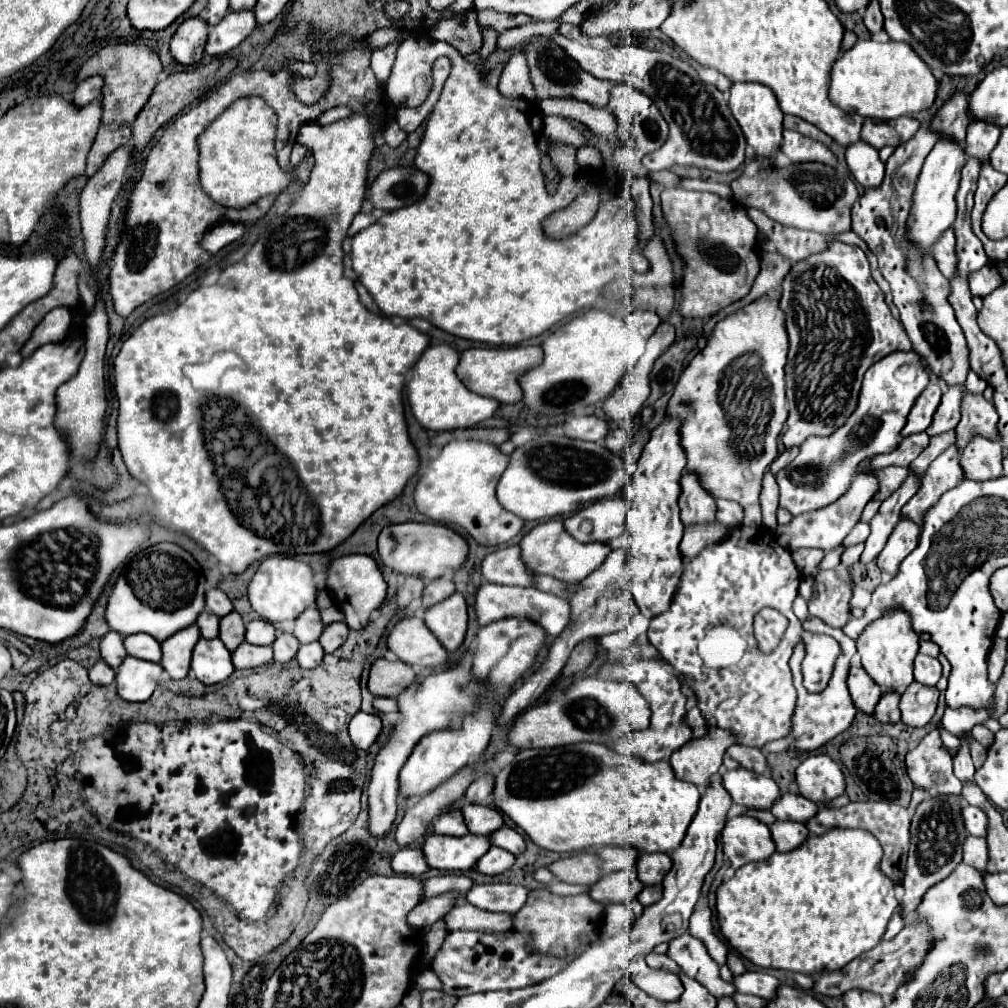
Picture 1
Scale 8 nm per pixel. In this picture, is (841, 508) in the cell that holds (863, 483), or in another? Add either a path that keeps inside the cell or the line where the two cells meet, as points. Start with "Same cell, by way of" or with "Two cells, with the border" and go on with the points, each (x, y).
Same cell, by way of (854, 497)

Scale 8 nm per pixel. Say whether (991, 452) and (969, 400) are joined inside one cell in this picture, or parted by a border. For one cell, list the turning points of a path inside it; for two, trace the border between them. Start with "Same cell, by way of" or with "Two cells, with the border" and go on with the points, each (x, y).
Two cells, with the border (959, 454), (962, 454), (965, 451), (965, 448), (968, 446), (968, 443), (973, 442), (975, 438), (989, 439), (991, 442), (1001, 442)

